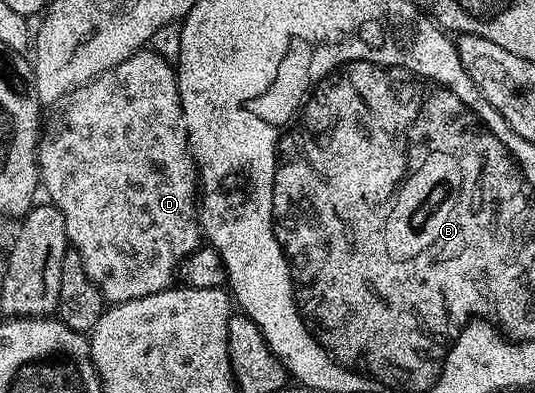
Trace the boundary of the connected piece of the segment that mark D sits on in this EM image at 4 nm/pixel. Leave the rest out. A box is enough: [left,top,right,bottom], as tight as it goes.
[37,48,201,304]

